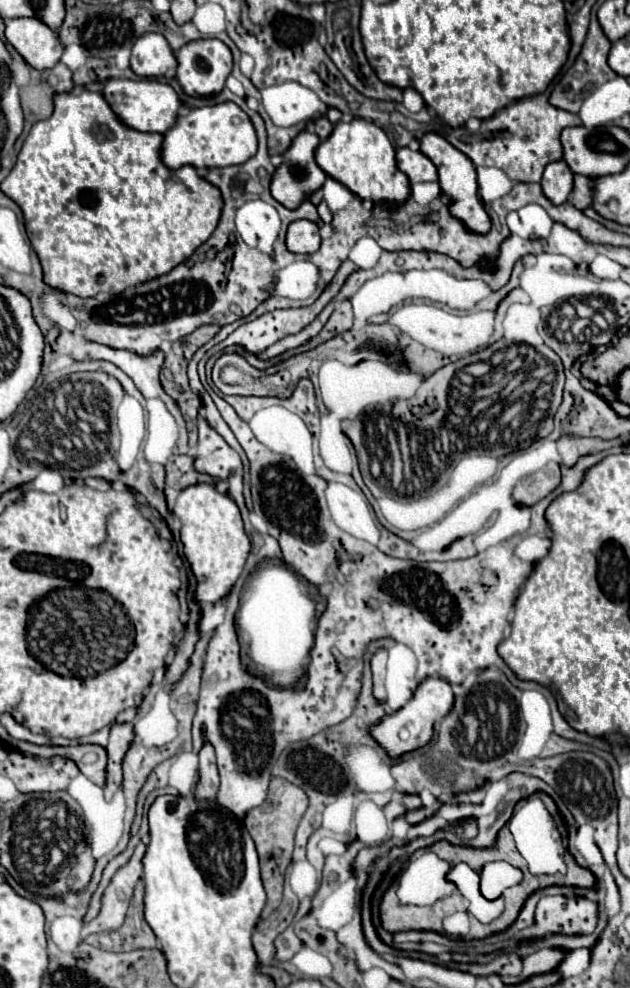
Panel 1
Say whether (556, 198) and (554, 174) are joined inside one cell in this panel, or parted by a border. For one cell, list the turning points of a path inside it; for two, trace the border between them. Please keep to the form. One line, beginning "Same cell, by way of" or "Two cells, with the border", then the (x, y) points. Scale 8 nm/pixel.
Same cell, by way of (564, 187)

